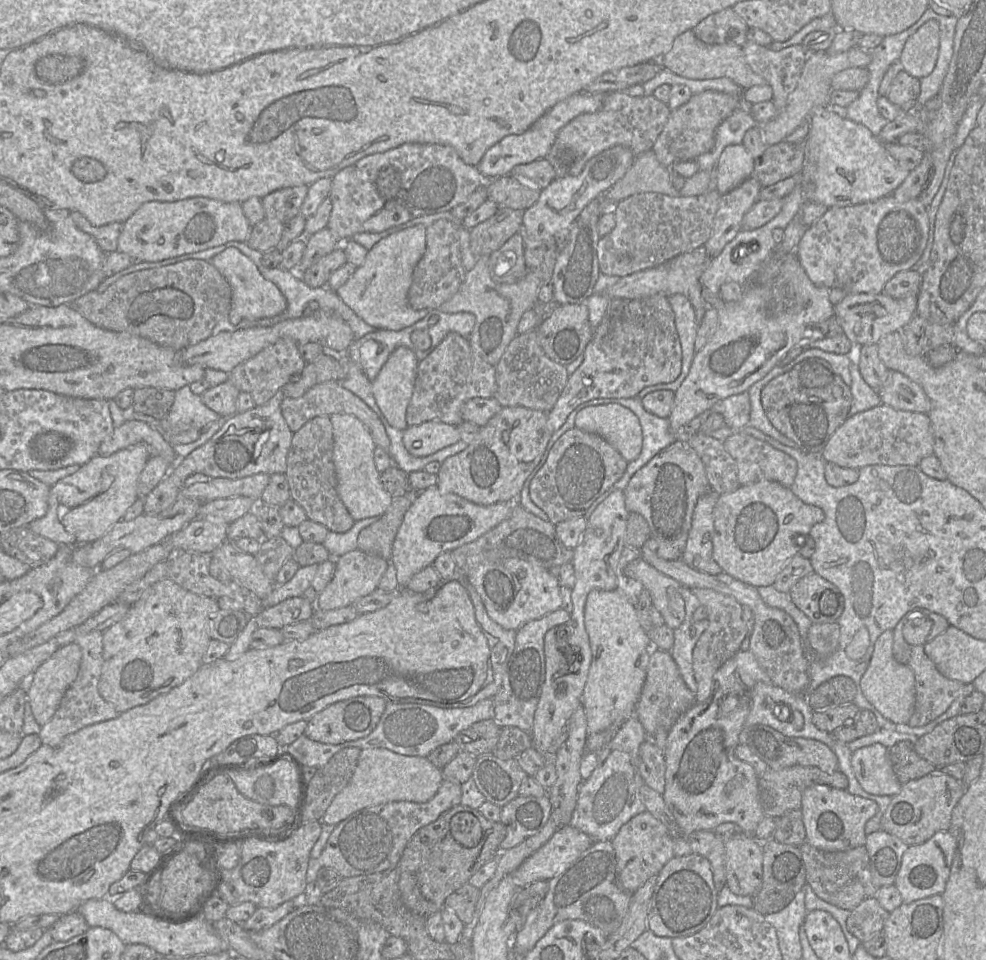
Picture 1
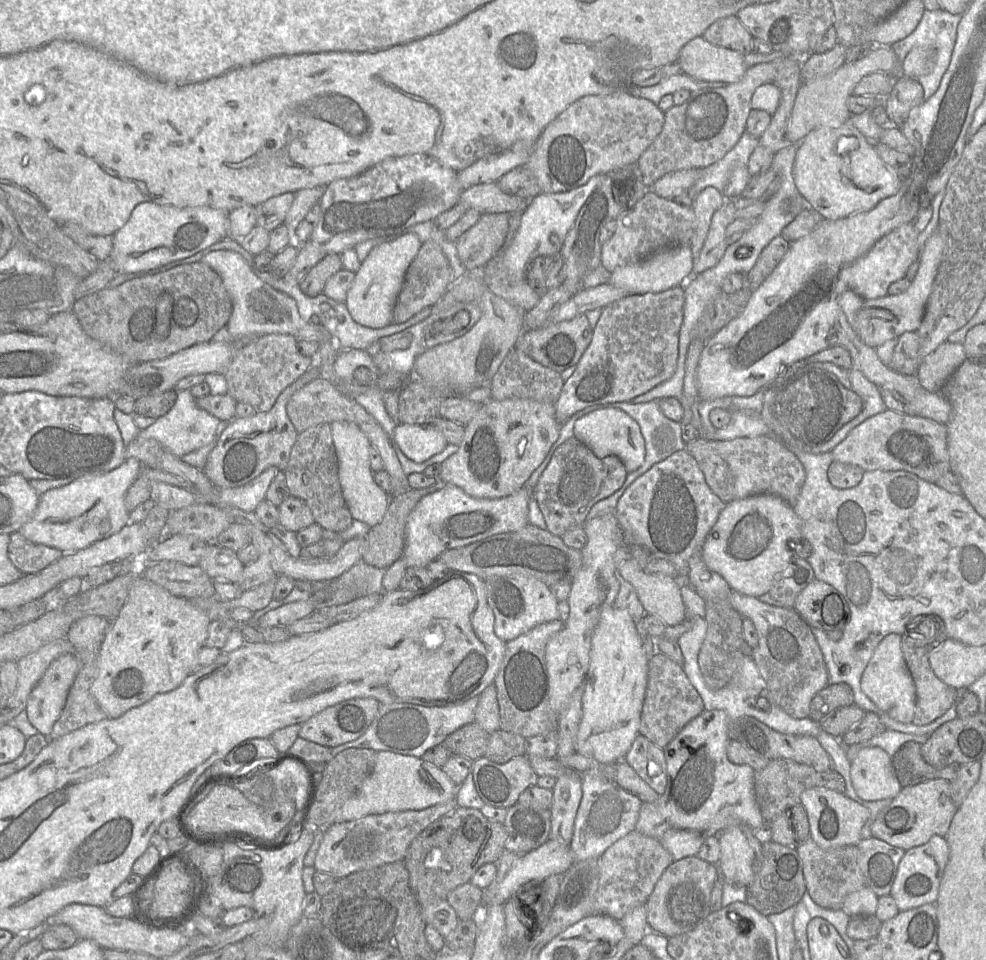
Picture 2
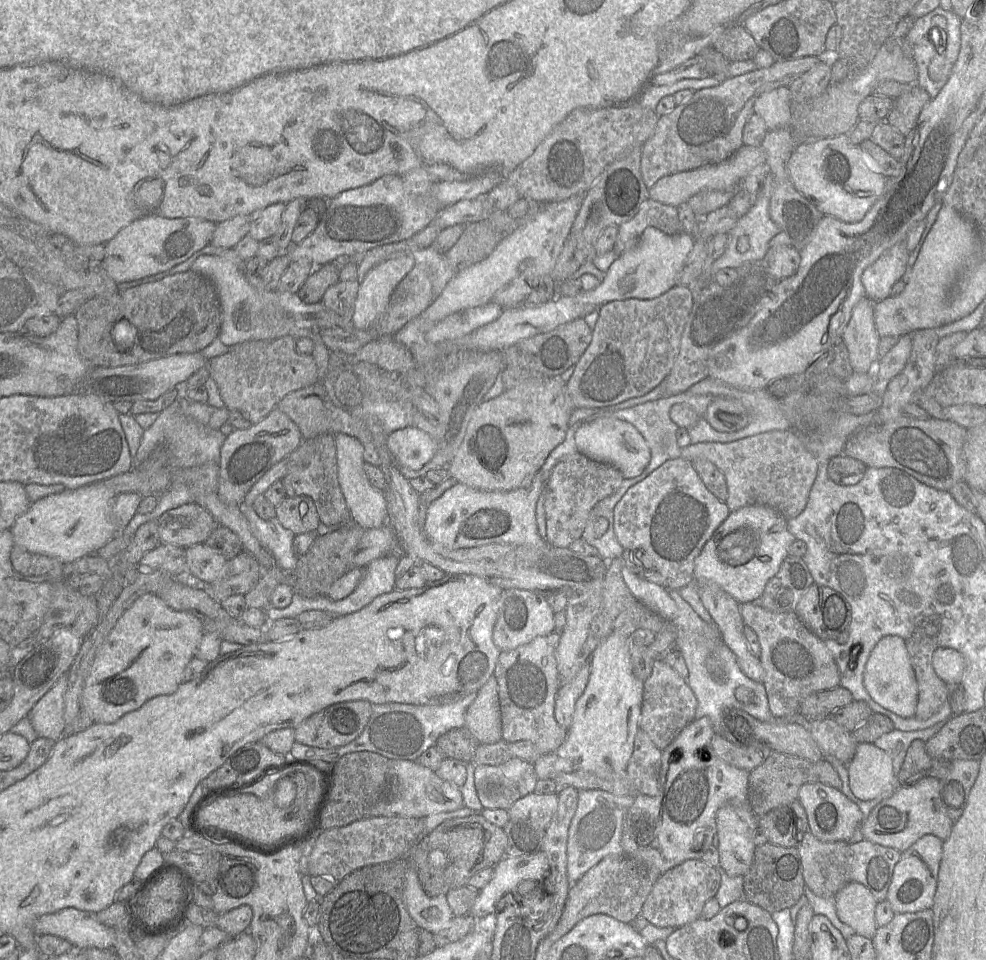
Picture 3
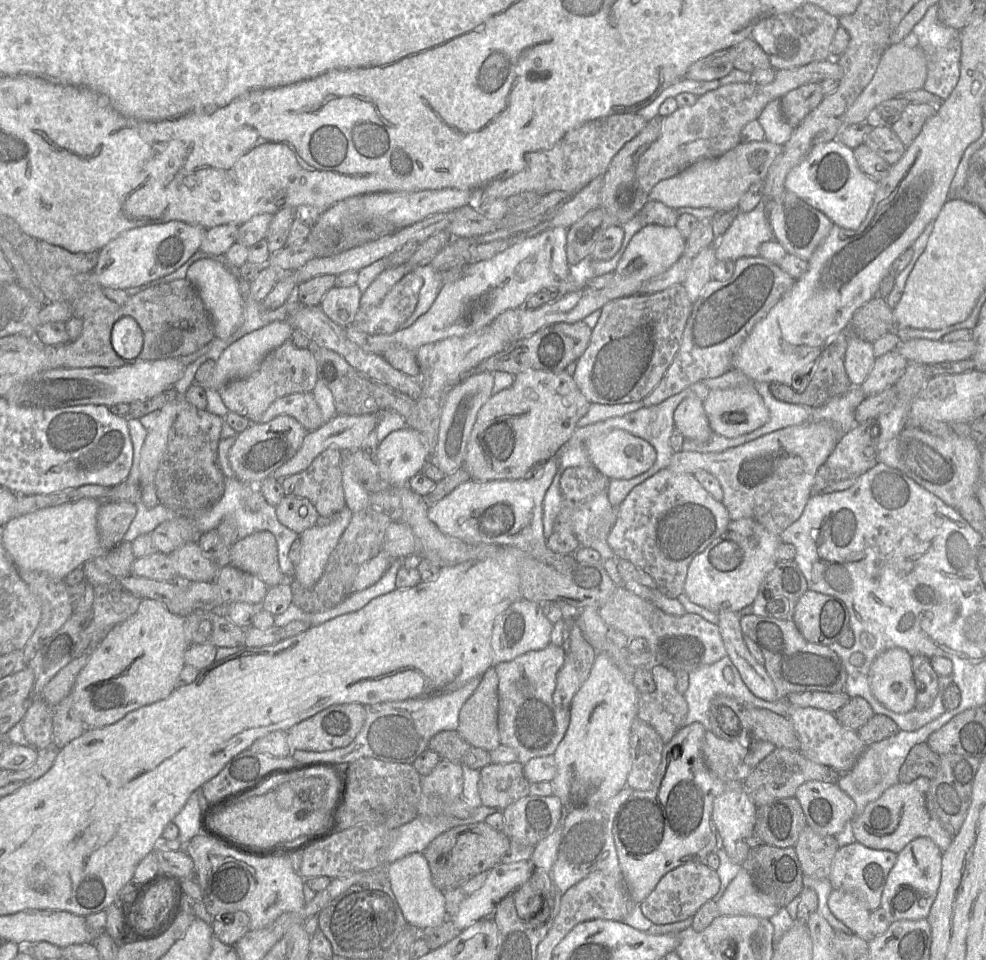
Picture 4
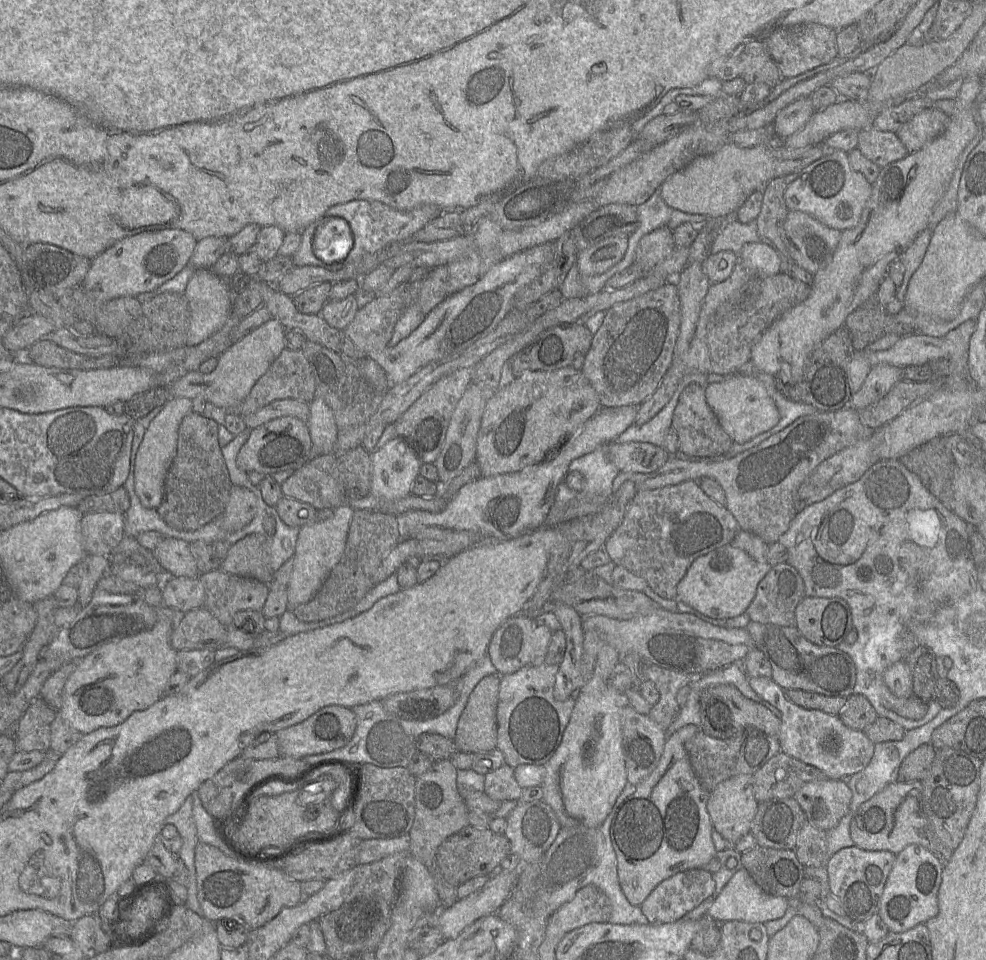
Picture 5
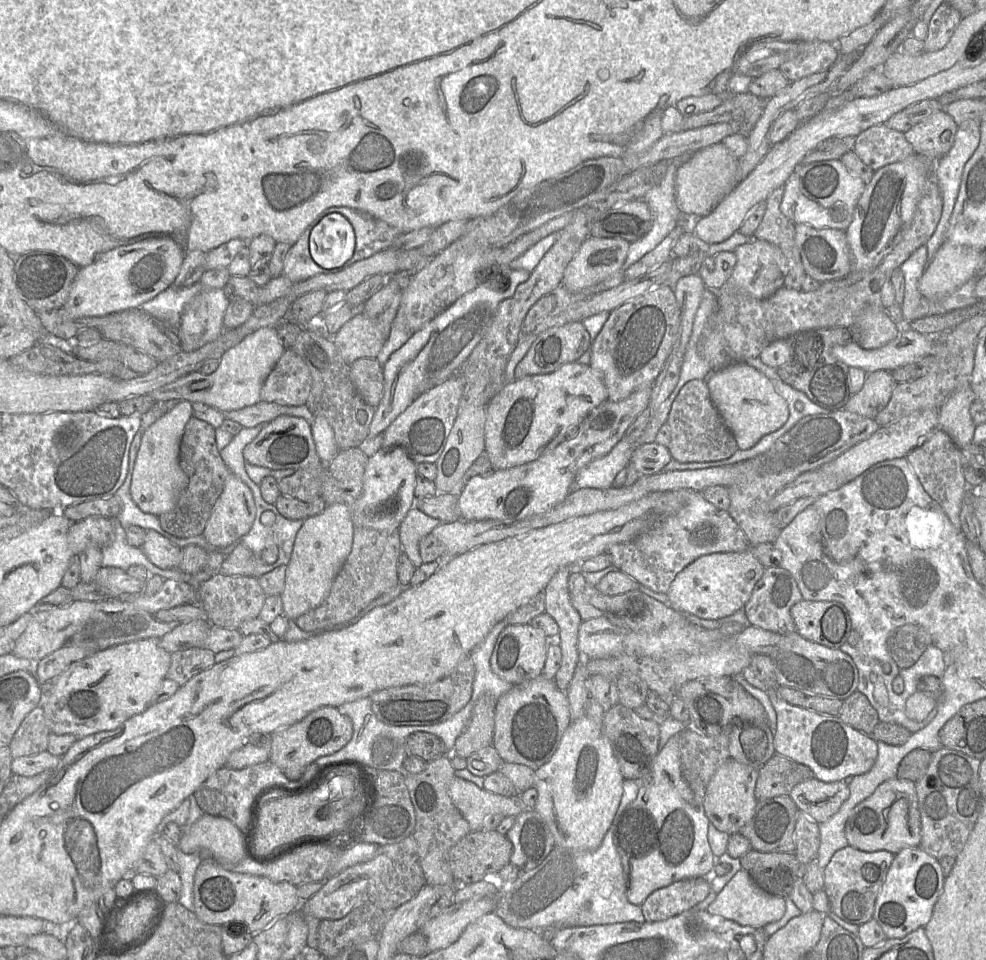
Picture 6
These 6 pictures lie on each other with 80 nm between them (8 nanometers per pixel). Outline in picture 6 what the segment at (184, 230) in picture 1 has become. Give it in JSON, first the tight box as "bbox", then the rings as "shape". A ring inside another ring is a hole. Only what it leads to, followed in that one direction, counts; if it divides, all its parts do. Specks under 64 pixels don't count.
{"bbox":[62,237,185,318],"shape":[[[170,237],[148,238],[111,249],[79,269],[62,309],[70,318],[81,318],[139,308],[173,284],[184,258],[185,251]]]}

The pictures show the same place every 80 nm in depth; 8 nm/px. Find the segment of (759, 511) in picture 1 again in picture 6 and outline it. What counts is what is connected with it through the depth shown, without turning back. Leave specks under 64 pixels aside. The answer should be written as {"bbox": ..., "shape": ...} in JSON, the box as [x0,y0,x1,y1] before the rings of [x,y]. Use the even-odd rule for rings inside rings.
{"bbox":[666,550,765,619],"shape":[[[749,550],[703,555],[686,566],[672,581],[666,593],[670,607],[702,619],[723,619],[744,609],[765,569]]]}

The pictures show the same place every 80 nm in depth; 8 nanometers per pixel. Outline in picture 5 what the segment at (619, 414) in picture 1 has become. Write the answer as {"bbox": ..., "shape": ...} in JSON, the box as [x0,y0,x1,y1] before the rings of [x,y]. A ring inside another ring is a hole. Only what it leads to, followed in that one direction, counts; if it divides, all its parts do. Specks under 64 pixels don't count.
{"bbox":[608,442,670,473],"shape":[[[612,442],[608,445],[608,457],[620,472],[650,473],[670,457],[663,447],[647,442]]]}

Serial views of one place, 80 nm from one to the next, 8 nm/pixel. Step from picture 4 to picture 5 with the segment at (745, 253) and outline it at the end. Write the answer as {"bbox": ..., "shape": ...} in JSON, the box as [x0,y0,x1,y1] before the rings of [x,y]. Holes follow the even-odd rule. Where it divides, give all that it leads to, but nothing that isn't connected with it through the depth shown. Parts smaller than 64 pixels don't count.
{"bbox":[711,219,761,256],"shape":[[[735,219],[719,232],[712,245],[711,254],[732,251],[738,256],[745,244],[759,241],[761,240],[757,231],[756,220],[744,224]]]}

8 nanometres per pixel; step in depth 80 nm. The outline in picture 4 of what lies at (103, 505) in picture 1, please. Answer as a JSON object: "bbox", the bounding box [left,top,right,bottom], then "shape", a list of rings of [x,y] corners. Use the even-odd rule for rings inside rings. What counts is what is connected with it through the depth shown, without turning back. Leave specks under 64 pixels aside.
{"bbox":[2,498,102,581],"shape":[[[82,498],[14,516],[4,526],[2,542],[16,568],[41,571],[53,580],[63,581],[75,568],[101,554],[97,515],[102,502]]]}

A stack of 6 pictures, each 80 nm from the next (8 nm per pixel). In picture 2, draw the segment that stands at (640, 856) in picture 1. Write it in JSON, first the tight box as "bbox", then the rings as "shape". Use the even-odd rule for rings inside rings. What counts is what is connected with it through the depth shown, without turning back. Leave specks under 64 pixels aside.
{"bbox":[593,830,673,921],"shape":[[[636,830],[630,831],[598,858],[600,874],[594,893],[593,915],[603,914],[620,921],[633,908],[646,904],[661,875],[673,861],[669,851],[657,839]]]}

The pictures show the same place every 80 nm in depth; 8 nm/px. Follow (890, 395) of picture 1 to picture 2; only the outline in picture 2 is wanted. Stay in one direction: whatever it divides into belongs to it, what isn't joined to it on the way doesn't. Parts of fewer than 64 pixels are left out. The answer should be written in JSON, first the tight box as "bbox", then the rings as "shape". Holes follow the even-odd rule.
{"bbox":[898,374,952,423],"shape":[[[898,374],[898,393],[915,415],[948,423],[952,412],[950,403],[941,394],[926,390],[916,375]]]}

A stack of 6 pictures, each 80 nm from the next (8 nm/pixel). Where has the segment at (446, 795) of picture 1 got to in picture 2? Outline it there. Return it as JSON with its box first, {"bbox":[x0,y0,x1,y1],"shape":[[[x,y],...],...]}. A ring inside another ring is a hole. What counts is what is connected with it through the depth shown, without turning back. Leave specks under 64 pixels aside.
{"bbox":[314,799,458,880],"shape":[[[456,799],[423,810],[406,810],[367,815],[333,823],[324,831],[314,862],[316,871],[328,873],[337,880],[354,872],[403,861],[411,842],[439,817],[458,807]]]}

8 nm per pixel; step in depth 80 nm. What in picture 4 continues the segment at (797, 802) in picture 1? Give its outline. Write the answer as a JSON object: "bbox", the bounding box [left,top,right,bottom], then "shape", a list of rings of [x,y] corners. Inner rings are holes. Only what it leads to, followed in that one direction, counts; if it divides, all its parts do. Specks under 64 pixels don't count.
{"bbox":[743,747,839,807],"shape":[[[776,747],[749,773],[743,786],[755,806],[761,807],[779,799],[795,797],[797,788],[804,782],[837,783],[839,777],[838,771],[809,760],[798,750]]]}

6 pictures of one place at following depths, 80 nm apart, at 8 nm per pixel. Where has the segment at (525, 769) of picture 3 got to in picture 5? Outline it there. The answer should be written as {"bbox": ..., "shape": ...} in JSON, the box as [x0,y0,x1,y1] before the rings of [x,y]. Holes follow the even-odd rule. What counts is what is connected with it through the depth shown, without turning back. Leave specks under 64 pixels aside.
{"bbox":[484,764,522,801],"shape":[[[504,764],[485,775],[484,793],[497,801],[518,801],[522,788],[514,776],[514,768]]]}

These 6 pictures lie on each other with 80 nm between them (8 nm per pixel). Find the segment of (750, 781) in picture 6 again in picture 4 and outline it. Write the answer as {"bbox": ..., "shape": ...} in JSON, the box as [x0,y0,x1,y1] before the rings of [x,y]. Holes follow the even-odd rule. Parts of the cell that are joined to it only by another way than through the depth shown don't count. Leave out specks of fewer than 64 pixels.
{"bbox":[712,784,756,865],"shape":[[[743,784],[729,785],[713,801],[712,823],[734,864],[742,865],[748,855],[746,839],[754,833],[756,809]]]}

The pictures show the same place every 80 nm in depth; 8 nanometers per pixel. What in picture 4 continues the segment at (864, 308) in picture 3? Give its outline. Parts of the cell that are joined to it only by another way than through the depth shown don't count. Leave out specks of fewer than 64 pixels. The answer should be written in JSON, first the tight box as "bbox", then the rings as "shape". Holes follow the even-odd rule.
{"bbox":[845,327,876,386],"shape":[[[850,327],[845,357],[845,369],[853,386],[861,386],[868,377],[876,356],[873,343],[865,341],[852,333]]]}

